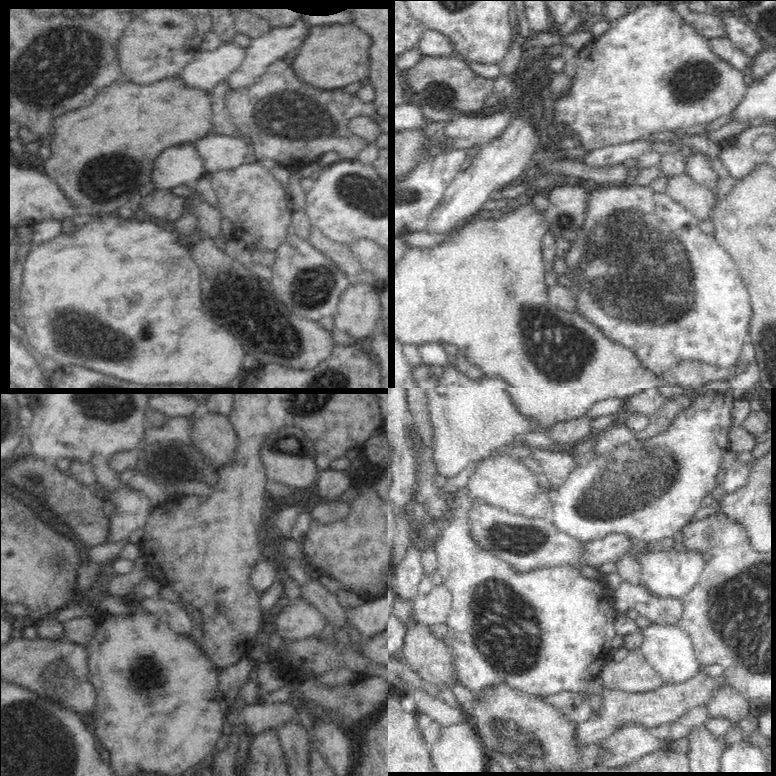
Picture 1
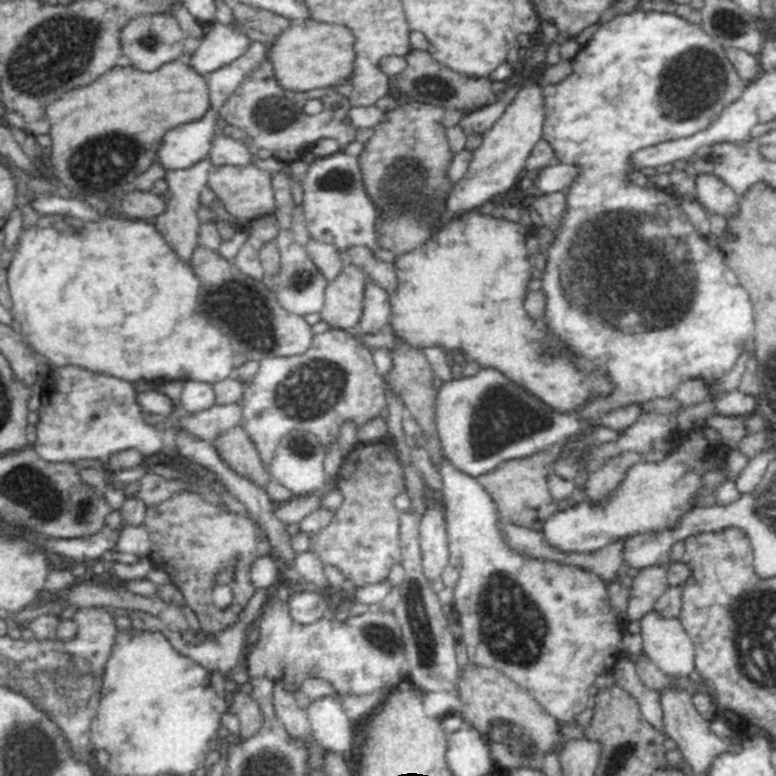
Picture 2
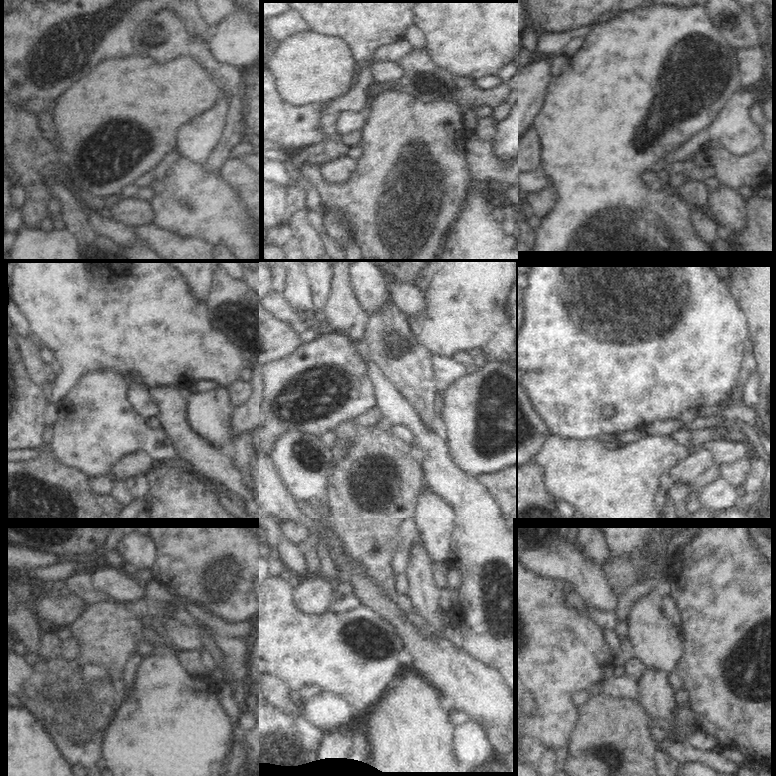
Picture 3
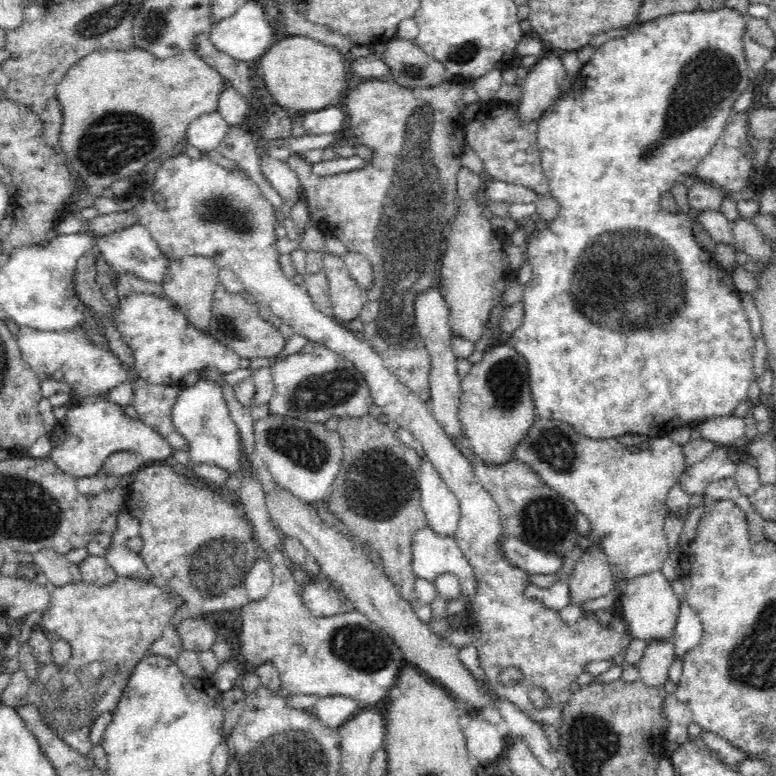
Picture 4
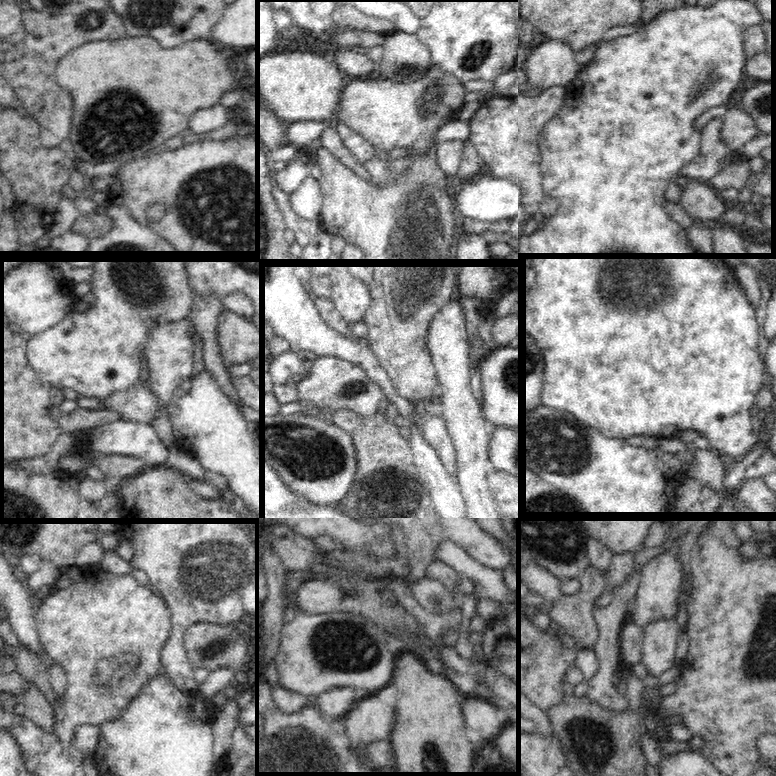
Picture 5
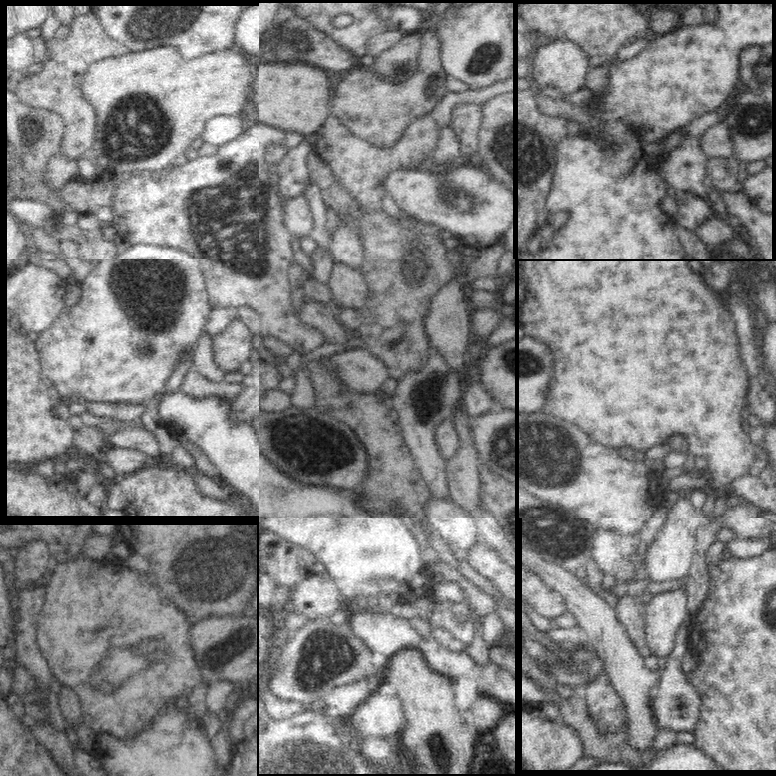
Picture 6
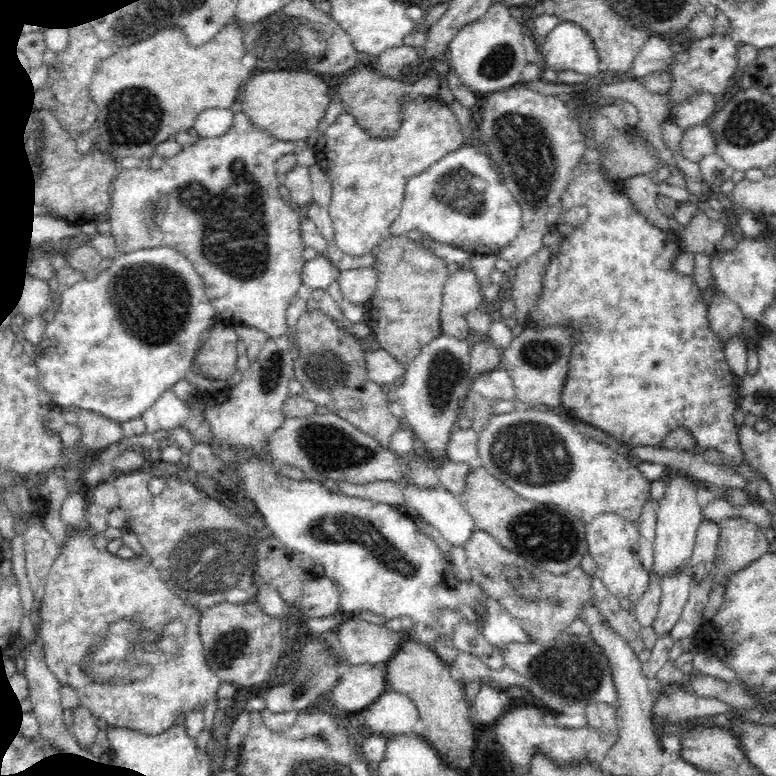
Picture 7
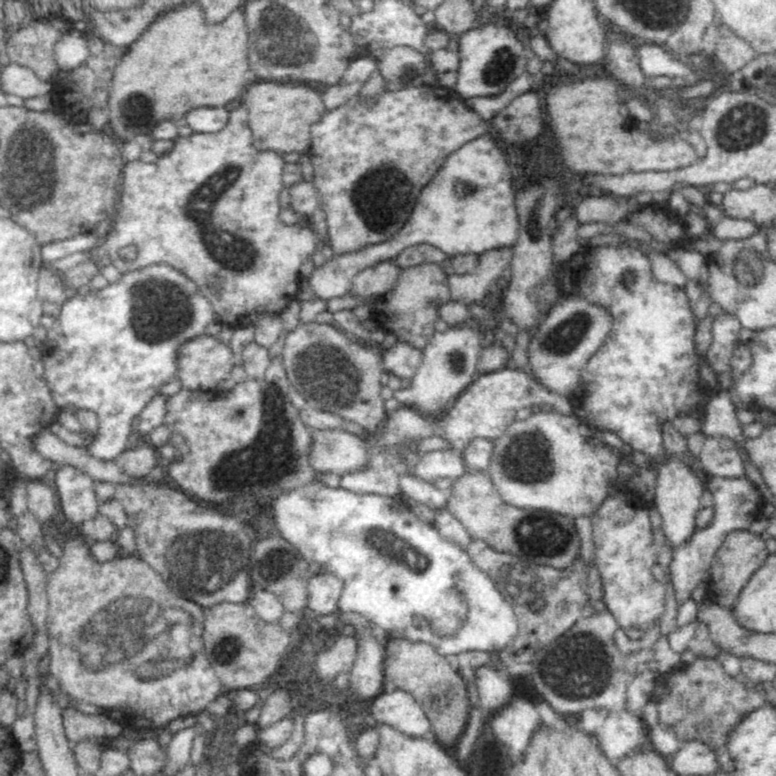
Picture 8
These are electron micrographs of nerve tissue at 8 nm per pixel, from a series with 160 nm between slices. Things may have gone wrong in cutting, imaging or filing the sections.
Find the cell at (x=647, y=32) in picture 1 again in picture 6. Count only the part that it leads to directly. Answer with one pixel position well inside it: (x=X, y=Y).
(x=643, y=351)

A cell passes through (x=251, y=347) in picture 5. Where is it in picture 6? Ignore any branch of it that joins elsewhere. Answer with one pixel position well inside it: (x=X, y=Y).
(x=232, y=347)

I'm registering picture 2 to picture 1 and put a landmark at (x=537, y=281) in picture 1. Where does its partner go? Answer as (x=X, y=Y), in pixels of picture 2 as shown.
(x=531, y=281)

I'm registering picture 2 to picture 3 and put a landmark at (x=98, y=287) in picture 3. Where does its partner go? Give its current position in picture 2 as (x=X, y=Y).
(x=90, y=283)

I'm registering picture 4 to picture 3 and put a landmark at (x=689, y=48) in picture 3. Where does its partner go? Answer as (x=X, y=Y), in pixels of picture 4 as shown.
(x=693, y=56)

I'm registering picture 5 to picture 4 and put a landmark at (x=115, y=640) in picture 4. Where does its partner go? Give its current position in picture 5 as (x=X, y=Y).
(x=111, y=646)

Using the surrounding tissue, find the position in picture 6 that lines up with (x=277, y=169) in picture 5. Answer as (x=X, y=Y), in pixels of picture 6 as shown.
(x=273, y=171)

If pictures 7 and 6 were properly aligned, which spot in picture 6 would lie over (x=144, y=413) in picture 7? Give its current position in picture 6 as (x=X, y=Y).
(x=150, y=411)

